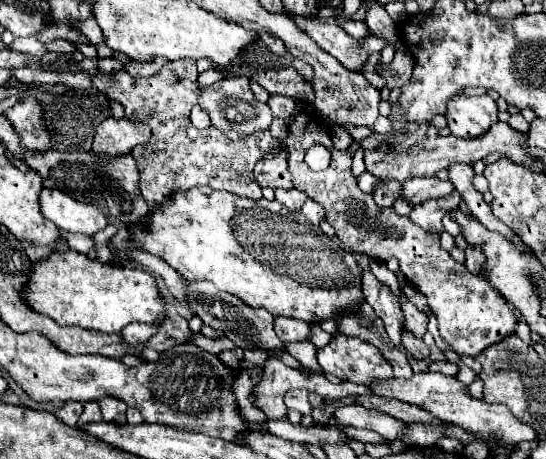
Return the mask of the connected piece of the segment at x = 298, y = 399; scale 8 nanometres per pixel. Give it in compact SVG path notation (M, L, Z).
M306 389L288 391L288 393L284 395L284 403L286 403L288 409L300 411L300 413L302 413L302 421L300 421L302 427L314 425L314 419L312 419L312 405L310 405L308 391L306 391Z

